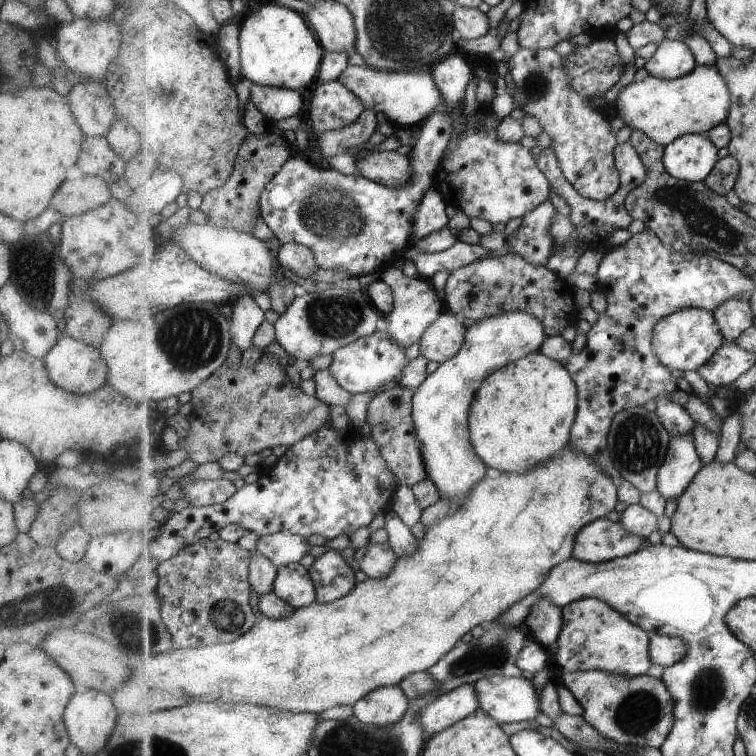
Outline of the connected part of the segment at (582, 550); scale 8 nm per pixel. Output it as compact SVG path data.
M601 517L579 531L572 556L586 563L602 563L617 557L629 556L641 548L645 548L642 546L644 540L628 531L620 522L616 523L607 517Z

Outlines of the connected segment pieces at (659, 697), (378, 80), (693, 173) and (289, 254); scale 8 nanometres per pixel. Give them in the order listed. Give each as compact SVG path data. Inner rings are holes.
M595 669L563 673L563 685L573 691L583 705L583 716L598 728L603 736L622 745L660 749L676 721L675 700L665 681L648 674L637 675L631 678L630 687L624 691L616 687L614 680L615 675Z
M367 64L348 65L338 78L349 90L362 101L366 109L383 112L398 127L415 129L427 120L431 110L443 103L443 95L434 79L431 69L407 72L380 71Z
M707 134L683 135L666 146L664 163L674 177L698 183L704 181L716 167L719 147Z
M287 243L279 248L280 264L299 277L311 277L318 266L315 253L308 247L299 243Z

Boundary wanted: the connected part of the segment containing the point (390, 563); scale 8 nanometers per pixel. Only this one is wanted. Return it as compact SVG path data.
M379 543L365 552L360 568L369 578L385 578L393 572L398 558L390 543Z

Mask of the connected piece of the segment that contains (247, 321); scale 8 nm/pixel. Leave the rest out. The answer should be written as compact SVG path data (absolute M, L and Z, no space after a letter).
M247 293L239 297L231 308L232 344L243 352L254 343L257 329L265 320L265 312L257 306L253 295Z

